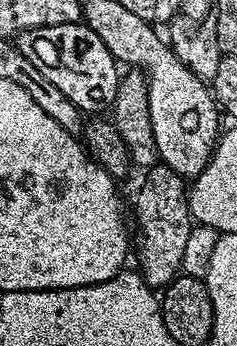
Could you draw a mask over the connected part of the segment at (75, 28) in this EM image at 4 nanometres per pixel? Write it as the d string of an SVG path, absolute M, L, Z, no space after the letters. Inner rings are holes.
M82 21L56 23L48 27L25 29L16 38L16 44L24 59L48 79L68 100L86 115L102 115L113 106L120 80L120 65L104 47L100 35Z

